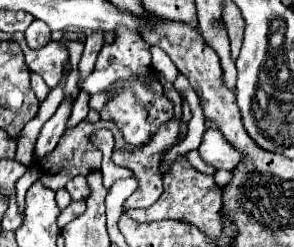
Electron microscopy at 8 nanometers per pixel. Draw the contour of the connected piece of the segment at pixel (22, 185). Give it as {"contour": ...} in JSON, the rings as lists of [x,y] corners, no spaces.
{"contour":[[[32,165],[27,169],[24,175],[16,182],[16,194],[17,194],[17,204],[19,205],[19,210],[24,213],[25,210],[25,195],[28,188],[40,178],[40,166]]]}

